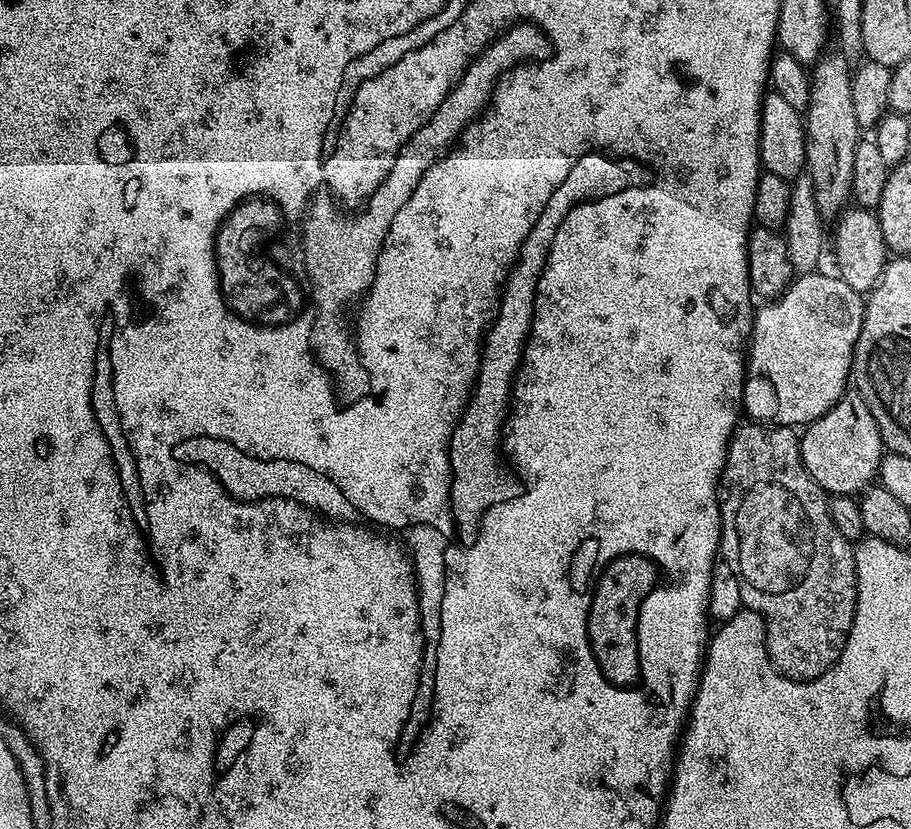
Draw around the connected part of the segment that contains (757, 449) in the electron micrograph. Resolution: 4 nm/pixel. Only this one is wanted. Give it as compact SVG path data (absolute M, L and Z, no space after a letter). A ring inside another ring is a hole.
M747 423L737 427L728 444L722 477L719 549L725 561L734 561L743 607L764 619L772 664L792 680L813 680L835 664L852 629L856 613L856 550L853 541L838 534L828 509L829 493L810 478L802 462L800 436L788 426Z

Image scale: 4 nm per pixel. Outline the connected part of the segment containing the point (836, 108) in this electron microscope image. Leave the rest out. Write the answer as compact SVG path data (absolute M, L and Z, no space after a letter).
M841 54L821 56L810 72L812 89L804 121L808 159L806 172L812 181L818 210L824 218L839 217L852 200L854 150L862 139L862 129L854 115L854 97L850 94L851 75L850 61Z

